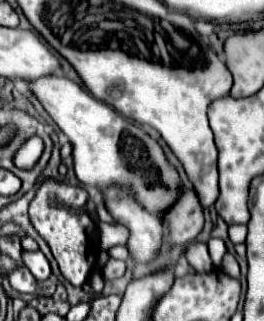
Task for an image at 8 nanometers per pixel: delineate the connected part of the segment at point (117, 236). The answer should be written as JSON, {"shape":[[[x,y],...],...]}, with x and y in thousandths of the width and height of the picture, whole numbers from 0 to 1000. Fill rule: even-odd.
{"shape":[[[371,701],[379,720],[379,757],[477,757],[485,751],[485,713],[455,701]]]}

